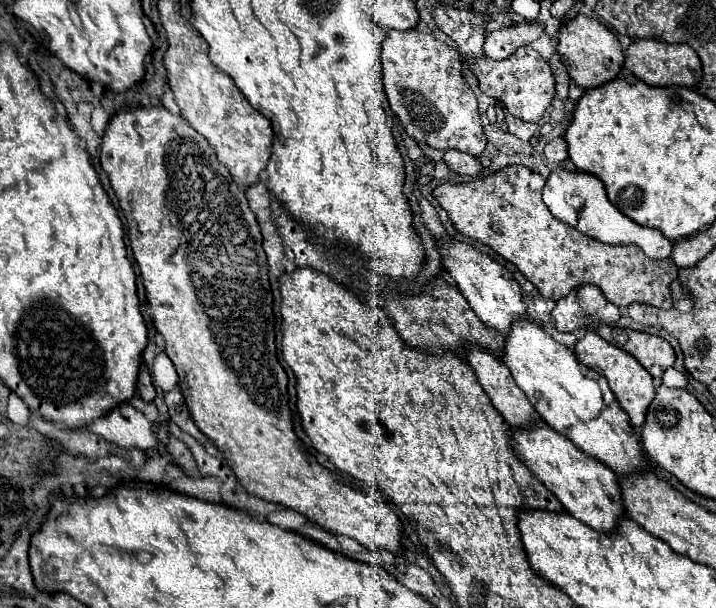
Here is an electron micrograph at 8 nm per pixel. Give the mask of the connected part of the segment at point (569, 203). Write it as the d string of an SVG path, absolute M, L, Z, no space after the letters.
M556 169L550 173L550 177L546 179L546 187L544 187L544 203L550 209L550 213L560 219L566 225L572 225L572 209L576 209L578 213L578 221L576 221L576 229L596 241L608 243L608 245L628 245L634 243L638 245L650 259L660 261L660 259L668 259L672 253L672 241L668 241L658 229L650 229L650 227L640 227L636 225L632 219L624 217L610 201L608 195L604 193L604 185L598 177L592 177L588 173L580 173L580 171L566 171L566 169Z

